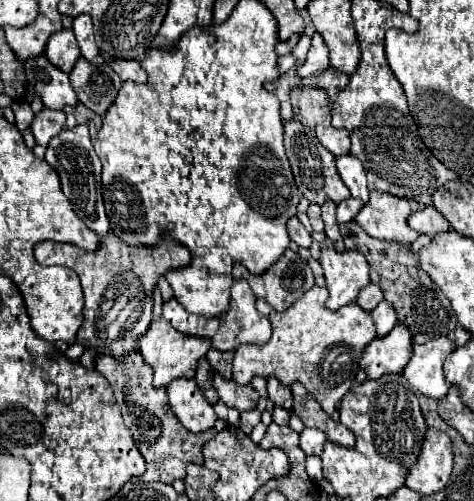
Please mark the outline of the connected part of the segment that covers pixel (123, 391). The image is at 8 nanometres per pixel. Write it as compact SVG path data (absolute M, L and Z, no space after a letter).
M137 347L121 357L99 355L95 359L95 371L99 371L109 381L115 399L123 409L125 425L131 429L135 445L147 461L147 471L141 475L141 481L161 481L171 485L173 481L185 477L187 463L203 463L201 447L203 443L213 439L217 431L211 427L203 433L191 433L181 425L181 421L173 415L169 407L167 391L153 385L153 369L145 363Z

